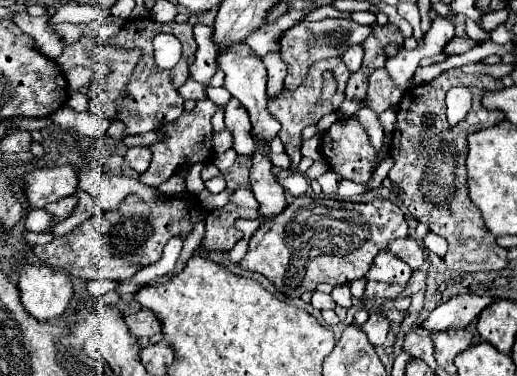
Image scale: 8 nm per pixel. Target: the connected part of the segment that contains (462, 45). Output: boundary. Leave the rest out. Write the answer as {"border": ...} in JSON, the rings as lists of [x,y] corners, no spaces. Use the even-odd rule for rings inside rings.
{"border":[[[451,38],[451,42],[447,42],[447,46],[443,48],[443,54],[447,54],[447,56],[463,54],[463,52],[467,52],[473,46],[477,46],[477,42],[473,42],[473,40],[461,40],[461,38]]]}

